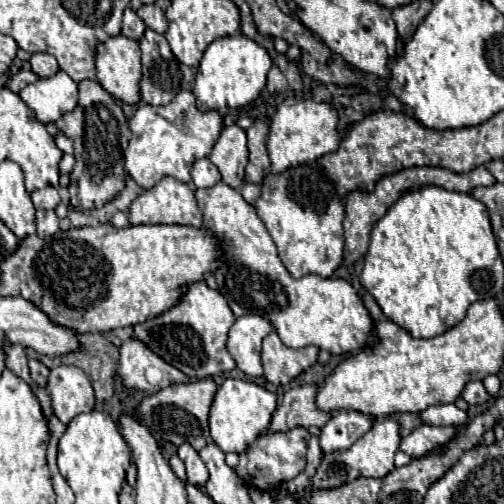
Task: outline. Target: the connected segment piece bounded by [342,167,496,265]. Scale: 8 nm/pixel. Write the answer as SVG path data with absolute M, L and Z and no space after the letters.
M412 167L412 169L398 171L394 175L382 177L376 183L376 189L372 193L362 193L362 191L348 193L346 205L344 205L346 215L344 215L344 223L342 223L344 225L344 239L346 239L346 243L344 243L344 265L352 265L366 255L372 227L376 225L378 219L382 219L386 215L388 207L392 203L396 203L406 191L412 191L412 189L426 185L438 185L438 187L444 187L448 191L470 193L472 189L476 189L480 185L494 185L494 183L496 183L496 179L490 175L490 171L486 167L476 167L468 173L454 173L454 171L448 171L448 169L442 169L442 167Z

